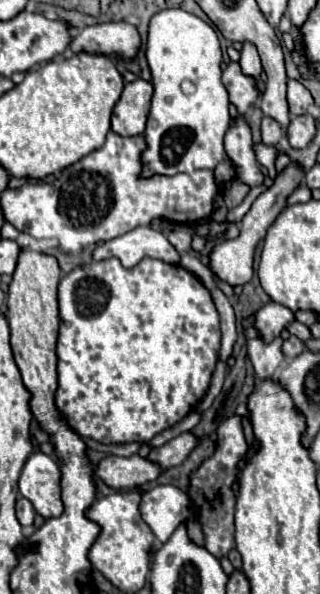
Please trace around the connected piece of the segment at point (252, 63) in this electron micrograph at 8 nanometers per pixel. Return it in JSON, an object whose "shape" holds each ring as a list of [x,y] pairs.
{"shape":[[[244,43],[242,47],[242,57],[240,57],[240,67],[242,67],[242,73],[252,77],[256,81],[256,89],[258,93],[262,95],[266,85],[264,81],[260,79],[260,73],[262,73],[262,63],[260,63],[260,57],[258,57],[258,51],[252,43]]]}

